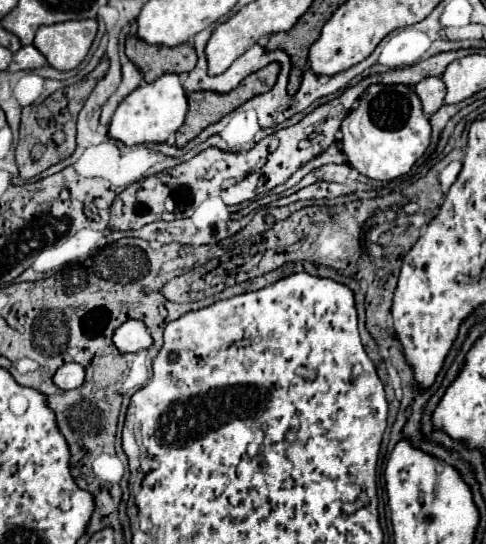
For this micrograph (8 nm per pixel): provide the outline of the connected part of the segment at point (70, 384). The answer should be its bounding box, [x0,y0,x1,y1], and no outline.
[54,362,86,390]

